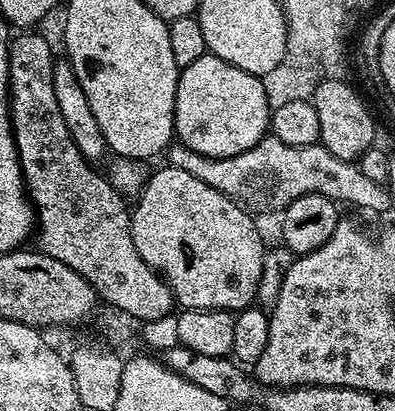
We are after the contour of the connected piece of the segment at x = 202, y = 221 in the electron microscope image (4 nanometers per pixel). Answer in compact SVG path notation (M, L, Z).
M164 164L162 168L157 170L156 173L154 170L148 176L147 184L143 186L143 192L138 194L137 200L134 202L136 205L133 205L130 210L133 247L137 247L137 255L141 255L141 259L145 259L145 263L149 268L155 270L170 285L176 306L183 309L225 309L228 311L248 308L257 298L257 287L261 283L263 255L265 252L263 237L259 234L259 229L255 226L254 219L251 218L254 216L238 201L233 200L232 197L226 197L221 191L209 187L209 183L201 183L201 179L196 179L194 175L189 175L189 171L181 171L181 167L173 167L169 164Z

